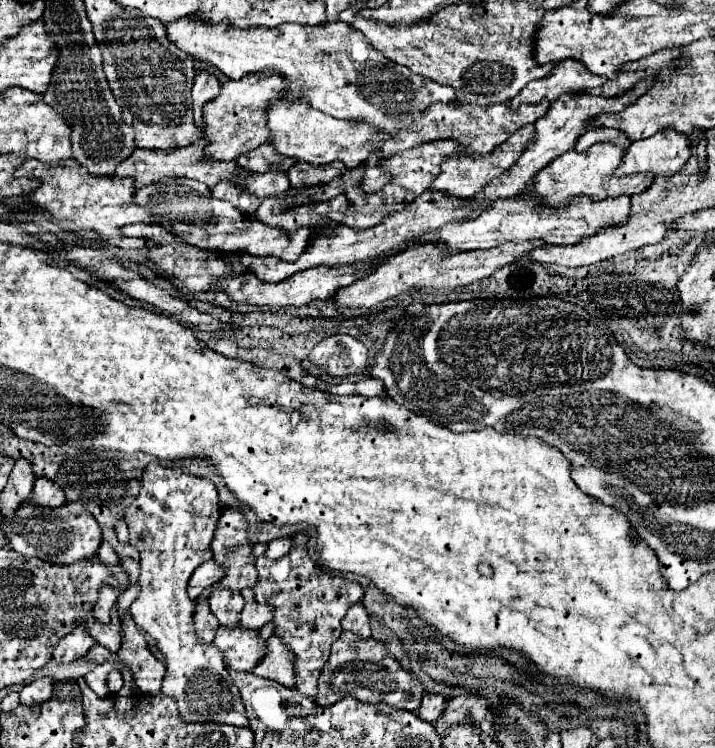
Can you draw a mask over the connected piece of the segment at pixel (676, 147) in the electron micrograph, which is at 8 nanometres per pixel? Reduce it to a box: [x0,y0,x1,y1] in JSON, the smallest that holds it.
[616,127,690,177]

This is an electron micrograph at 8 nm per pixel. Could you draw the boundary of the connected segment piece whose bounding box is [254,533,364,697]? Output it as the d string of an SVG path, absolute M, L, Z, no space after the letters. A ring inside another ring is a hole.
M298 533L292 537L292 549L288 555L284 555L282 559L276 559L276 561L270 561L266 557L258 557L256 561L256 567L258 567L258 583L254 587L256 591L256 601L260 603L270 603L274 605L274 621L276 621L276 635L280 635L288 645L290 649L296 653L296 689L302 693L302 695L308 695L308 697L316 697L316 683L318 683L318 677L320 677L320 671L324 667L324 663L328 661L330 657L330 647L332 643L340 637L342 633L342 625L340 621L344 619L346 611L362 601L364 597L364 591L362 591L362 585L356 583L356 581L348 581L348 579L342 579L330 571L324 571L322 567L318 567L310 557L308 557L308 549L306 549L306 541L308 541L308 535L306 533Z

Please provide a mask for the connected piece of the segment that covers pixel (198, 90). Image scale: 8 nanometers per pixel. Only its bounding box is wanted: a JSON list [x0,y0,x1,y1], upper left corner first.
[192,71,220,127]

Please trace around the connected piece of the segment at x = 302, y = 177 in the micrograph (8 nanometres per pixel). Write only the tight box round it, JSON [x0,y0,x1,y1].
[288,161,344,187]

